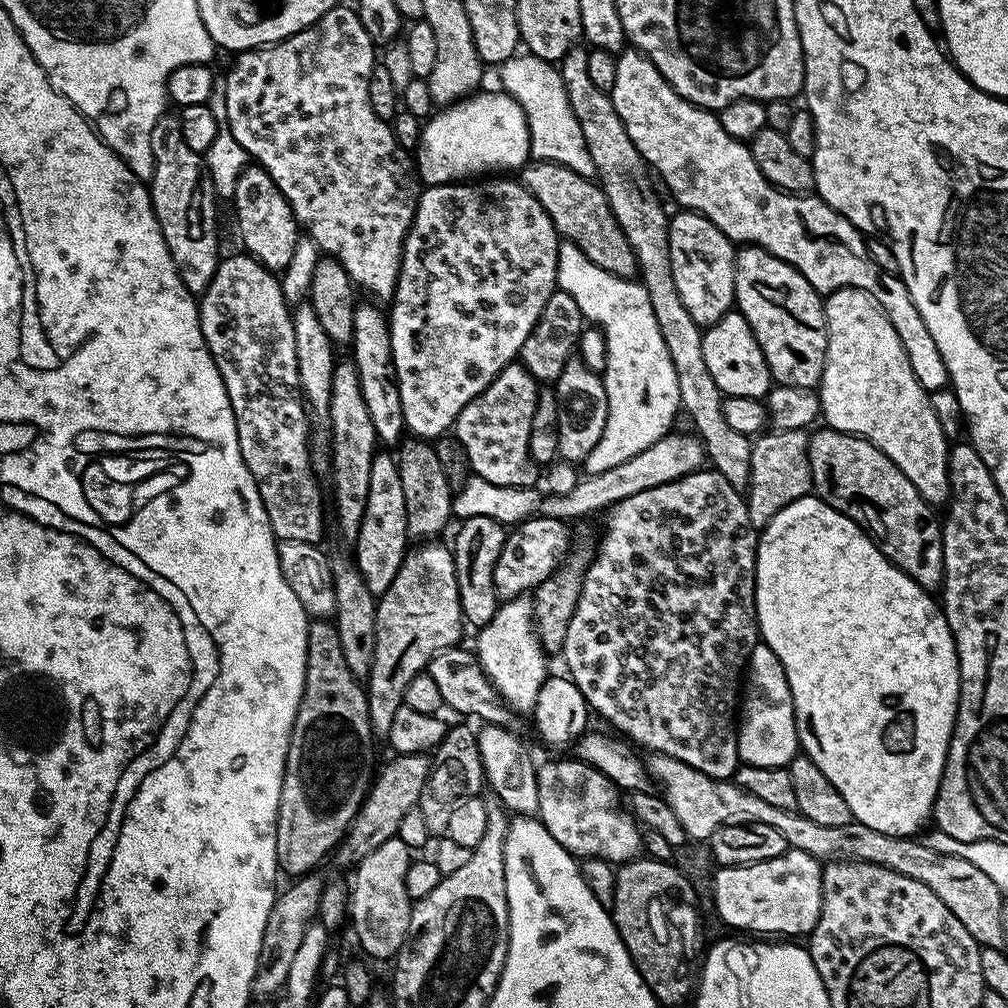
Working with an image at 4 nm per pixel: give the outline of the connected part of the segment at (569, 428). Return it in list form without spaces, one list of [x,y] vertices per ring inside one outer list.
[[[573,358],[566,362],[562,374],[555,380],[554,391],[558,402],[559,459],[579,465],[588,457],[590,450],[598,446],[598,438],[602,438],[602,430],[606,430],[608,399],[603,375],[590,370],[590,366],[580,359]]]

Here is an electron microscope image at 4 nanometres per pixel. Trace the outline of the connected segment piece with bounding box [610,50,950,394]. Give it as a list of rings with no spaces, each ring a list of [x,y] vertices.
[[[625,50],[616,56],[616,77],[611,93],[614,110],[618,110],[618,118],[622,118],[622,126],[626,126],[626,134],[630,134],[630,142],[642,154],[649,169],[657,177],[664,179],[666,187],[672,191],[674,199],[680,203],[681,209],[690,212],[701,212],[722,234],[740,246],[765,248],[770,254],[782,258],[782,262],[793,264],[810,286],[821,294],[837,292],[843,288],[860,288],[890,318],[890,326],[902,338],[902,346],[906,350],[906,358],[910,358],[910,366],[914,370],[914,378],[929,394],[949,387],[948,371],[942,354],[930,330],[926,330],[926,322],[922,322],[922,314],[918,314],[918,306],[914,306],[914,298],[910,298],[910,290],[906,290],[903,280],[894,272],[882,270],[870,258],[865,233],[857,230],[844,215],[834,210],[815,194],[797,194],[782,192],[758,170],[758,162],[754,162],[751,147],[745,141],[736,140],[726,130],[722,130],[722,122],[715,111],[699,108],[689,100],[683,100],[672,89],[670,82],[658,74],[654,62],[635,50]]]

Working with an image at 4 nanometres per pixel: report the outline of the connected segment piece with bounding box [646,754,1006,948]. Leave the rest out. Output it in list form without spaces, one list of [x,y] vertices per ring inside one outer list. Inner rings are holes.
[[[659,754],[647,757],[648,775],[653,781],[660,783],[659,791],[664,800],[678,814],[678,822],[682,822],[685,837],[692,842],[711,841],[716,828],[727,824],[753,824],[762,822],[766,826],[774,826],[782,838],[786,838],[789,849],[805,852],[821,862],[830,860],[861,860],[878,866],[886,866],[898,874],[906,874],[906,878],[914,878],[914,882],[922,882],[922,886],[930,886],[946,906],[970,930],[976,943],[986,948],[999,948],[1006,933],[1000,925],[1000,909],[1002,893],[978,866],[966,862],[966,858],[938,854],[938,850],[927,848],[919,839],[911,836],[887,836],[878,834],[878,830],[870,830],[870,826],[862,826],[855,822],[846,826],[818,826],[818,822],[810,822],[801,812],[795,810],[778,810],[778,806],[769,806],[762,798],[754,798],[754,794],[746,794],[732,780],[715,780],[694,766],[686,766],[686,762],[678,762],[678,758],[670,758]]]

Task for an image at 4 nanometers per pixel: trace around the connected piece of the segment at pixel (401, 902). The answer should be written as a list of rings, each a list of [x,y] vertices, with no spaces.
[[[393,838],[382,842],[374,854],[366,854],[366,858],[355,865],[356,881],[350,884],[350,928],[352,924],[365,957],[391,961],[403,949],[414,903],[406,890],[406,874],[413,861],[413,853],[406,842]]]

